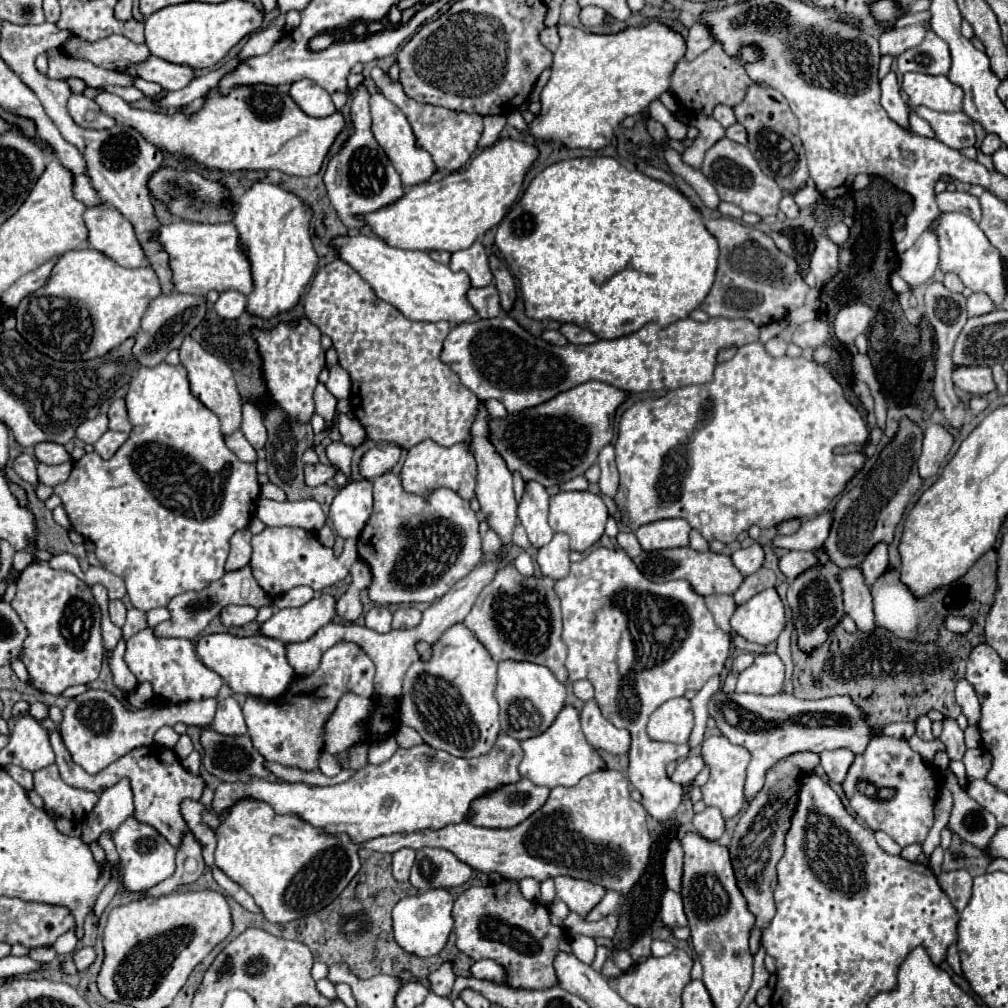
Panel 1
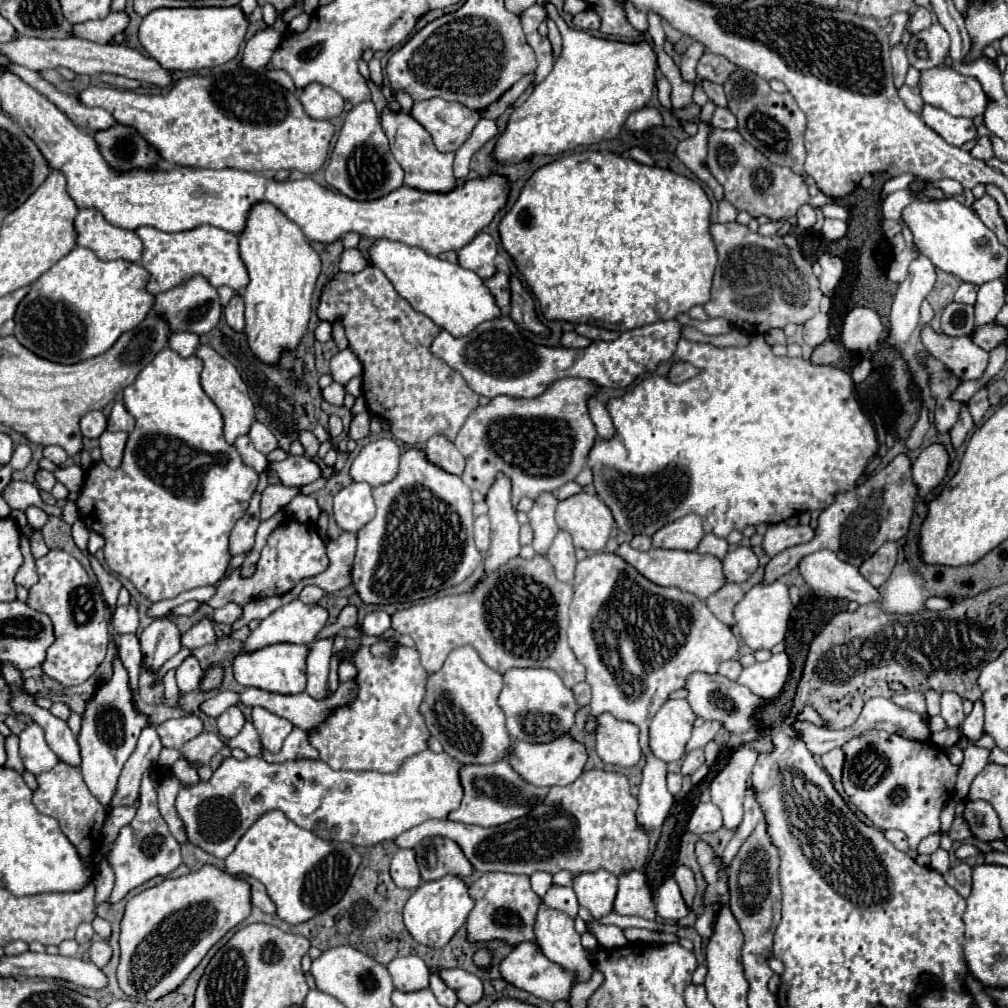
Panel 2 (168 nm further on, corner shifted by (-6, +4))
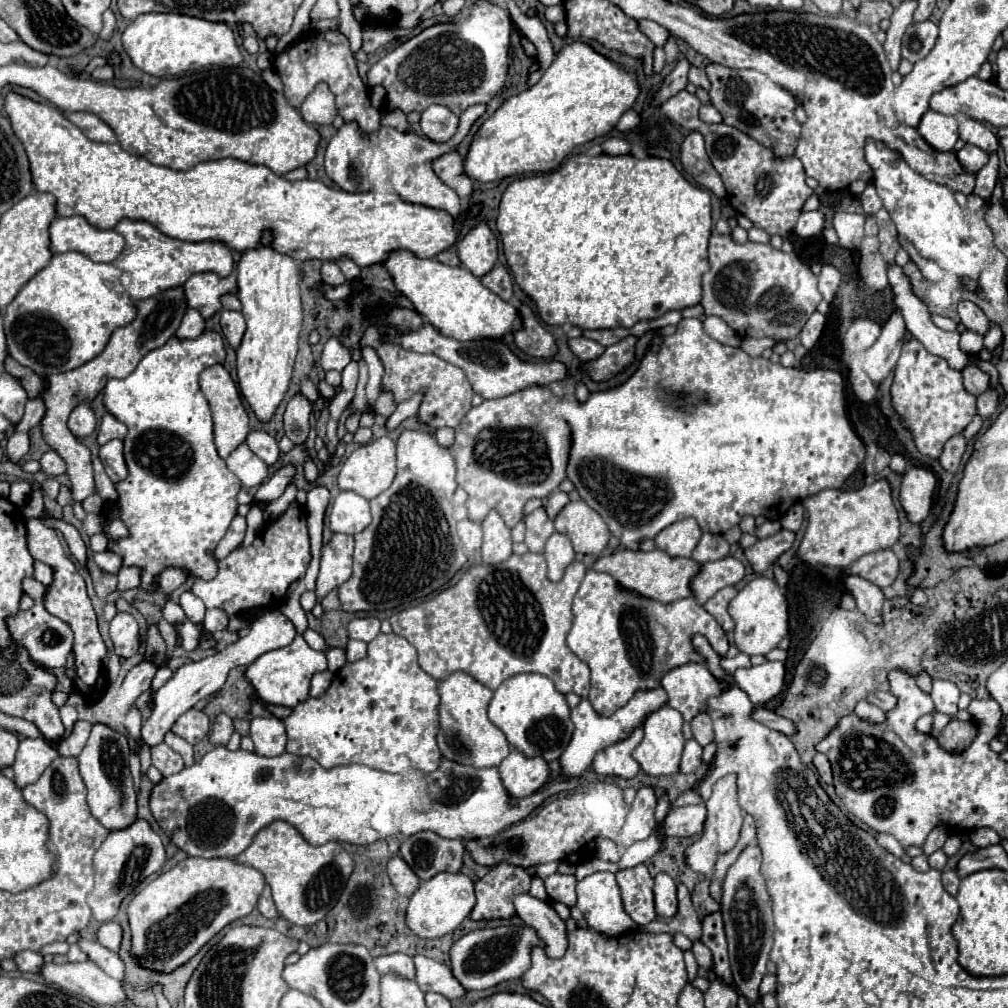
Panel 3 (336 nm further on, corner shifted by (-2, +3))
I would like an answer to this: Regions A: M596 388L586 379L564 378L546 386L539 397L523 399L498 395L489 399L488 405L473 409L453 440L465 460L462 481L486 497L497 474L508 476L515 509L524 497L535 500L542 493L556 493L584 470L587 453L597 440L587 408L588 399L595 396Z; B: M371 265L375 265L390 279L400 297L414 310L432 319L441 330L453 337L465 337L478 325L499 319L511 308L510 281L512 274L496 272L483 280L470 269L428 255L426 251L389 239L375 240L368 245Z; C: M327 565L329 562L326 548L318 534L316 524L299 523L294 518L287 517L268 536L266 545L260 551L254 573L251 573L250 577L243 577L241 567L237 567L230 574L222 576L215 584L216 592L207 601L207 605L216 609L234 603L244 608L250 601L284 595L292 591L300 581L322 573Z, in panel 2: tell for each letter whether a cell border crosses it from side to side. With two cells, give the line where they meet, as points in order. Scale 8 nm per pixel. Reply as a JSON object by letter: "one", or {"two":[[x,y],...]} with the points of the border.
{"A":"one","B":{"two":[[484,280],[483,284],[493,295],[495,302],[505,311]]},"C":"one"}

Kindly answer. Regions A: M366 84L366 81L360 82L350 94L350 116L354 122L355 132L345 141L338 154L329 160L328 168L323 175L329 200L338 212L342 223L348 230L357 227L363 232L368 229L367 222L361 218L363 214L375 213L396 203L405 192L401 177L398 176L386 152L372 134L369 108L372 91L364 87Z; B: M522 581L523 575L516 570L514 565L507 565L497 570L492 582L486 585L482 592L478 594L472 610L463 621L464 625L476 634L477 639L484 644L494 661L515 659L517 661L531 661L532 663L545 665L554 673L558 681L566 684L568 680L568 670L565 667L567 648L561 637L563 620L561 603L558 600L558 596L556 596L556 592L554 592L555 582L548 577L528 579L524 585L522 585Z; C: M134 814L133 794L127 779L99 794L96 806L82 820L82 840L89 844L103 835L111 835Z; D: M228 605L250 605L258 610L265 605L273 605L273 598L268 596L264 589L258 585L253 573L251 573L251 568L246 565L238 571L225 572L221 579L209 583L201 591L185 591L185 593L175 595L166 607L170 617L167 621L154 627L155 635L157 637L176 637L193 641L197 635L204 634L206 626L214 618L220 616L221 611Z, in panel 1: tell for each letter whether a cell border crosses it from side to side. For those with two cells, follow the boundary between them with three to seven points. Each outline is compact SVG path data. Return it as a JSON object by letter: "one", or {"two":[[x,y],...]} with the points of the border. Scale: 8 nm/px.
{"A":"one","B":"one","C":"one","D":"one"}

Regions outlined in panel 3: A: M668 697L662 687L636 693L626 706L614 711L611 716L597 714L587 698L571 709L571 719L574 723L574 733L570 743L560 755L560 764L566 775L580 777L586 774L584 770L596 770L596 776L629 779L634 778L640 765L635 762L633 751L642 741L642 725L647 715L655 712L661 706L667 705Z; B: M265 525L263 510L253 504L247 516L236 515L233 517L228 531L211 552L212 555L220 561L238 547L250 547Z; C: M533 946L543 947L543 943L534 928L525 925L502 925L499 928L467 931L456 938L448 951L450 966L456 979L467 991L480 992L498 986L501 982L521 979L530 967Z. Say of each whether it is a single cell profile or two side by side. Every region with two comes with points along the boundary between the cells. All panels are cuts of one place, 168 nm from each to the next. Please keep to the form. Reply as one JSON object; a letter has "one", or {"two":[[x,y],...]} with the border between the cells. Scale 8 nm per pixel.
{"A":{"two":[[641,725],[637,725],[620,740],[600,749],[593,756],[590,769]]},"B":{"two":[[245,516],[246,528],[241,546]]},"C":"one"}

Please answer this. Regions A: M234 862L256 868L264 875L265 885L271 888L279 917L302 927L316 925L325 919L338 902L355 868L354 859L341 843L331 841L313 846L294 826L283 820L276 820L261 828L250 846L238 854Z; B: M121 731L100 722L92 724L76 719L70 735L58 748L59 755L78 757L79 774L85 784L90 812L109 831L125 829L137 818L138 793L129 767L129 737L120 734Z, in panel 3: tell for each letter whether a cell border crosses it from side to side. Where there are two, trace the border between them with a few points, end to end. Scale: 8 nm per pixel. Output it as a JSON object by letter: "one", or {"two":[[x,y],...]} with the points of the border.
{"A":"one","B":{"two":[[93,724],[90,727],[83,748],[76,756]]}}

